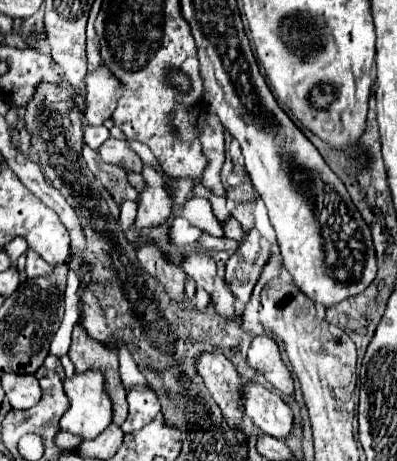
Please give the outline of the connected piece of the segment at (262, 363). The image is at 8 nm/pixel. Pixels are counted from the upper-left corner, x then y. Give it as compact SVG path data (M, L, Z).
M256 336L248 348L248 364L258 370L280 394L292 396L294 382L280 360L280 350L270 336Z

